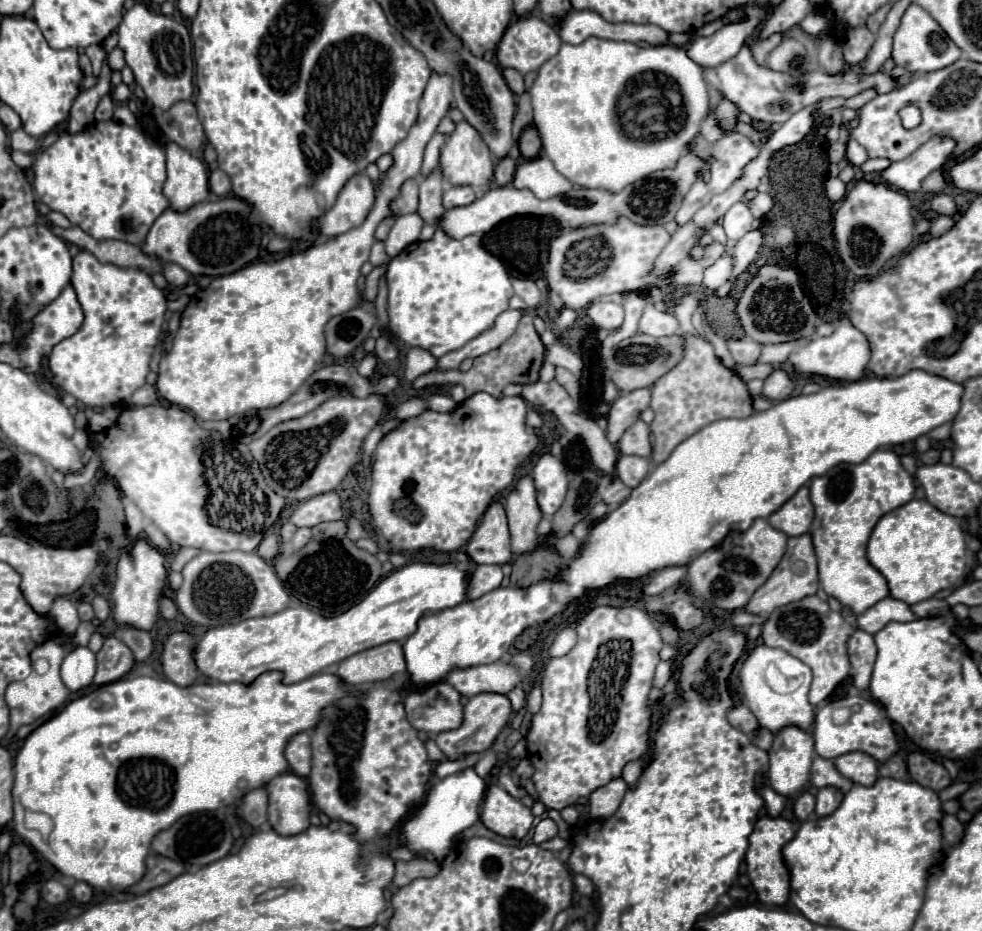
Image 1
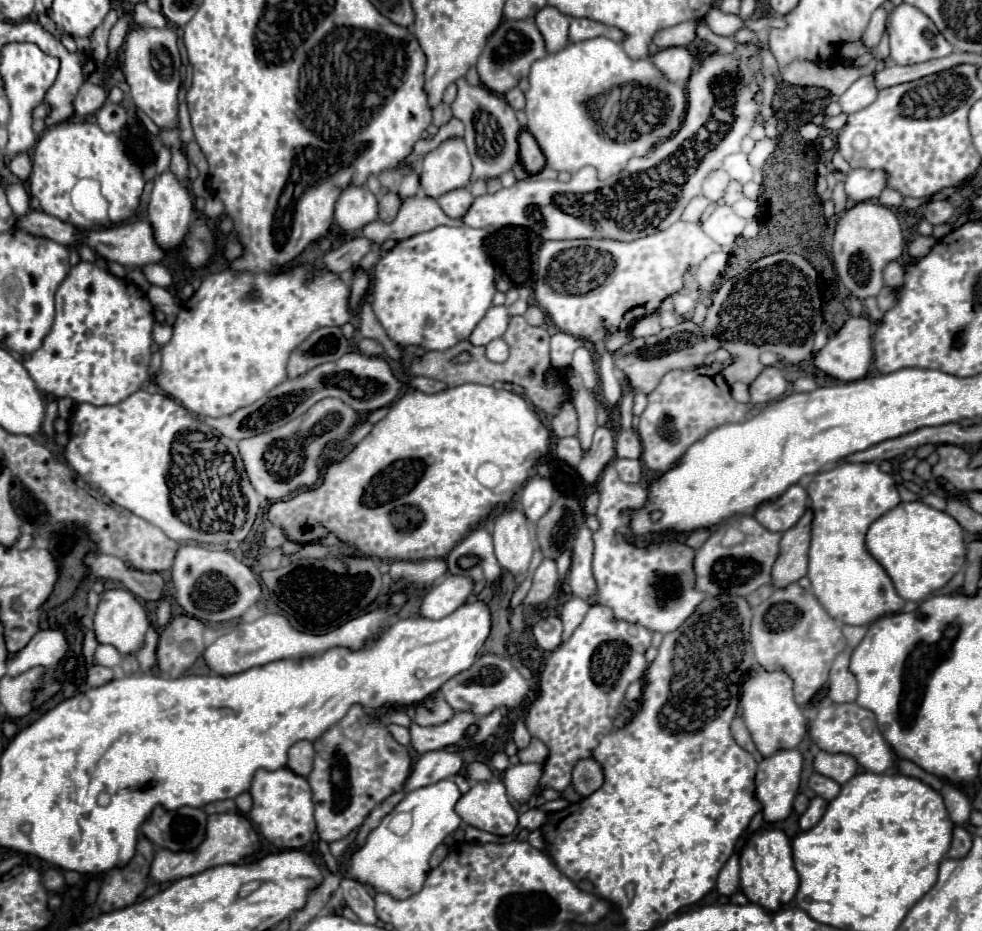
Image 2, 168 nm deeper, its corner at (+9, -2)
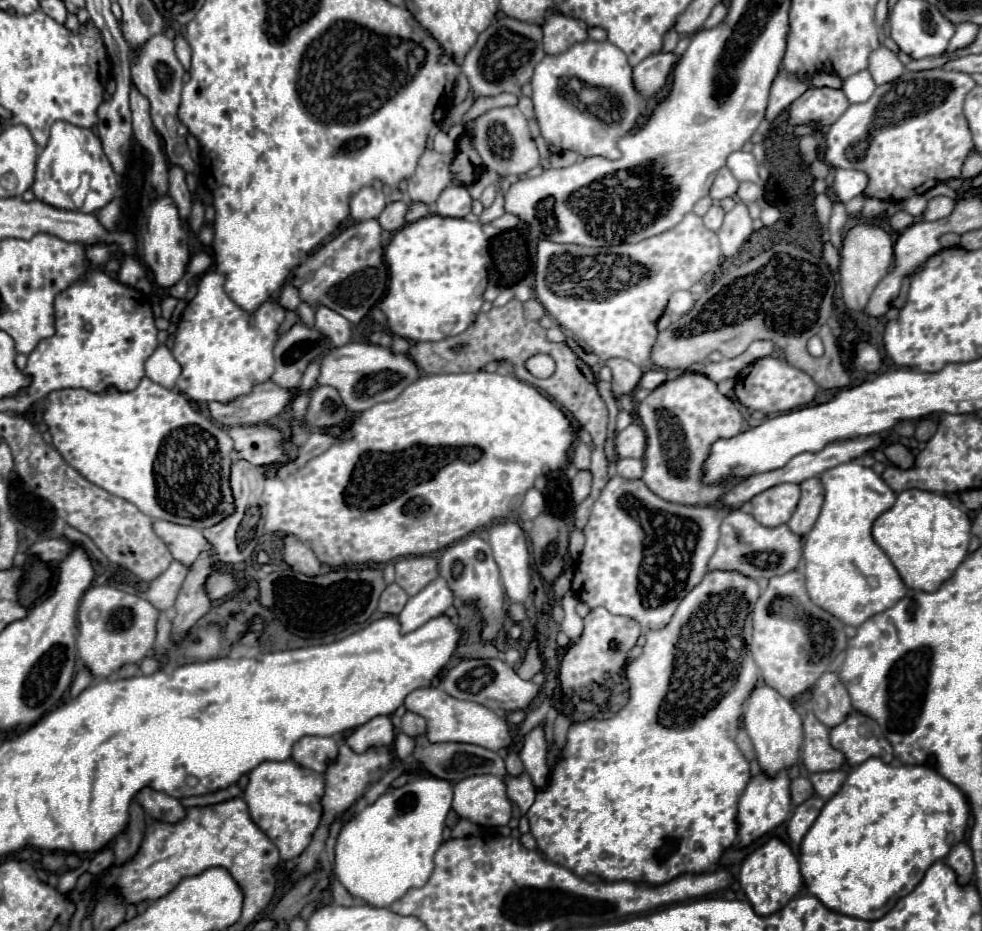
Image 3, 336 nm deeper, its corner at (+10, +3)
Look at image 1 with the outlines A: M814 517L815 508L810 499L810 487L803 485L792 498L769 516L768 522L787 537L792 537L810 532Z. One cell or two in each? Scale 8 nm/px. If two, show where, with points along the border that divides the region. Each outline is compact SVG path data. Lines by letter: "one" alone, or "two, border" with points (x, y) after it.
A: one

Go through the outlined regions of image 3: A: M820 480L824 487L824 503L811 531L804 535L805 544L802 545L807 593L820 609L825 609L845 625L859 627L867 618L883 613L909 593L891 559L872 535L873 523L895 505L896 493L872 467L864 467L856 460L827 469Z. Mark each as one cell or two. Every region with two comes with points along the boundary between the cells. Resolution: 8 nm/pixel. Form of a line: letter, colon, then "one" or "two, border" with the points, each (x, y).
A: one

